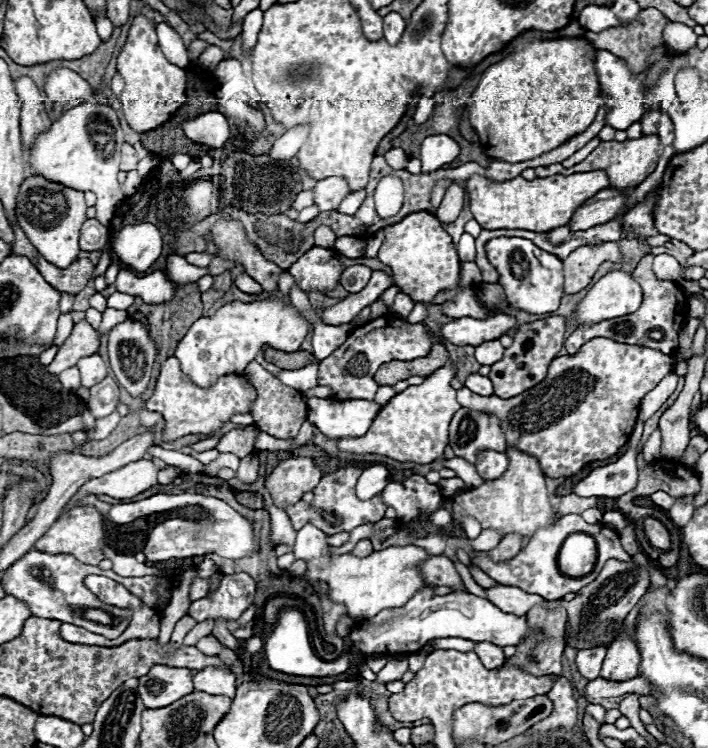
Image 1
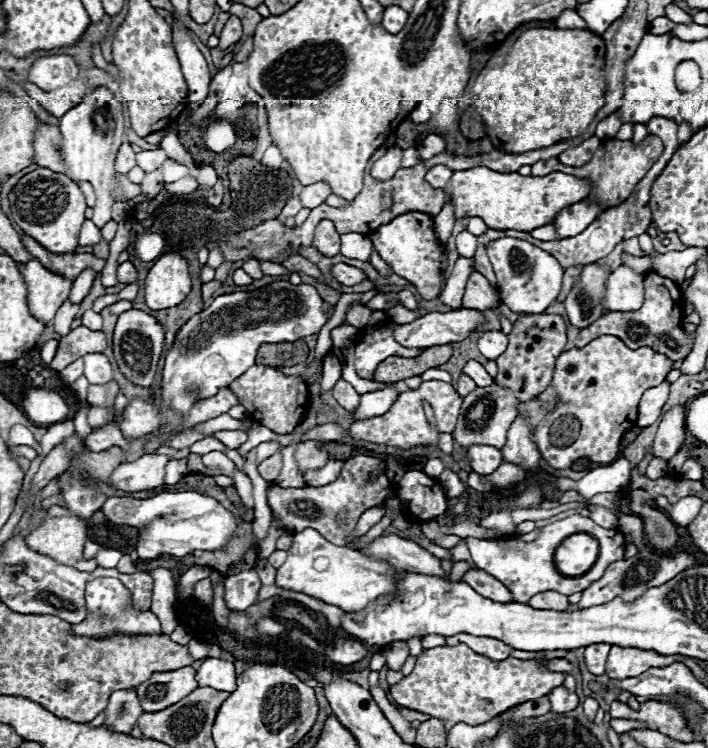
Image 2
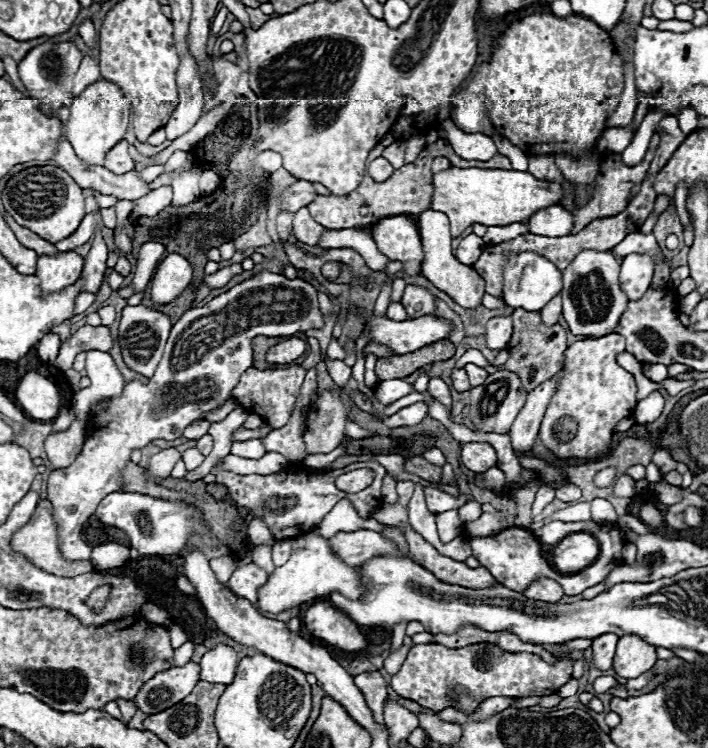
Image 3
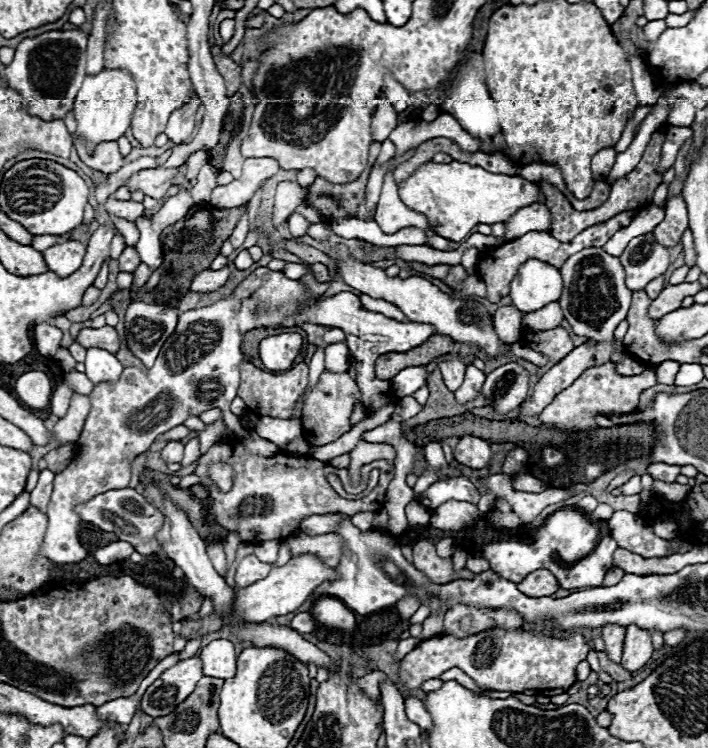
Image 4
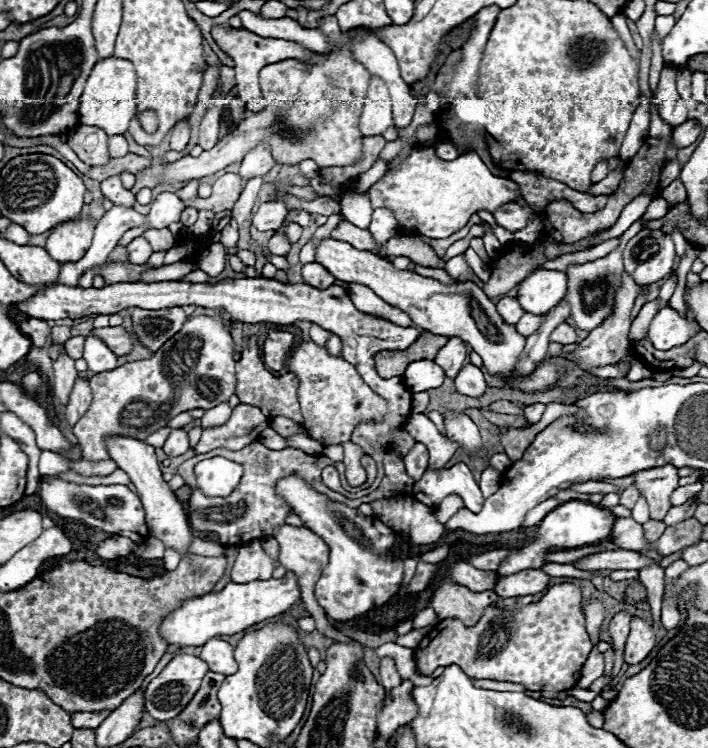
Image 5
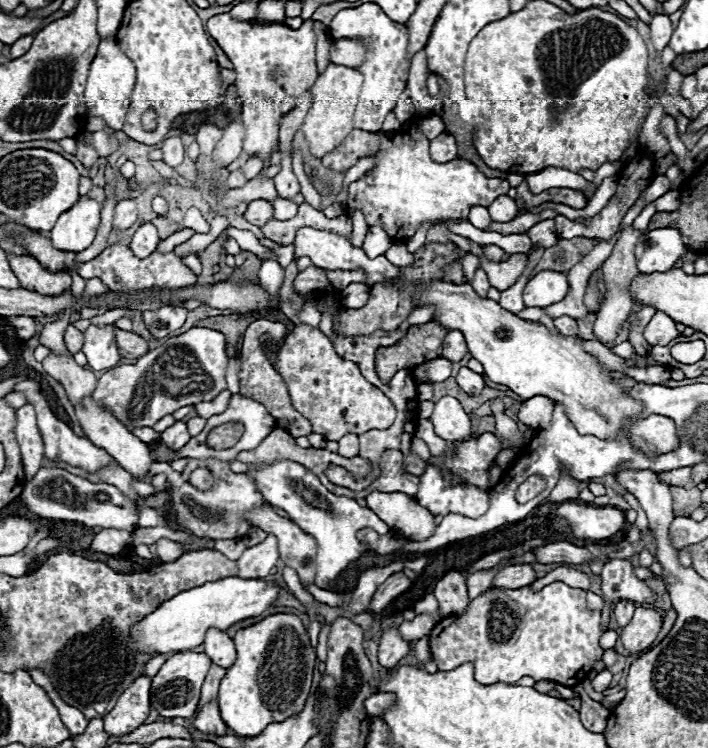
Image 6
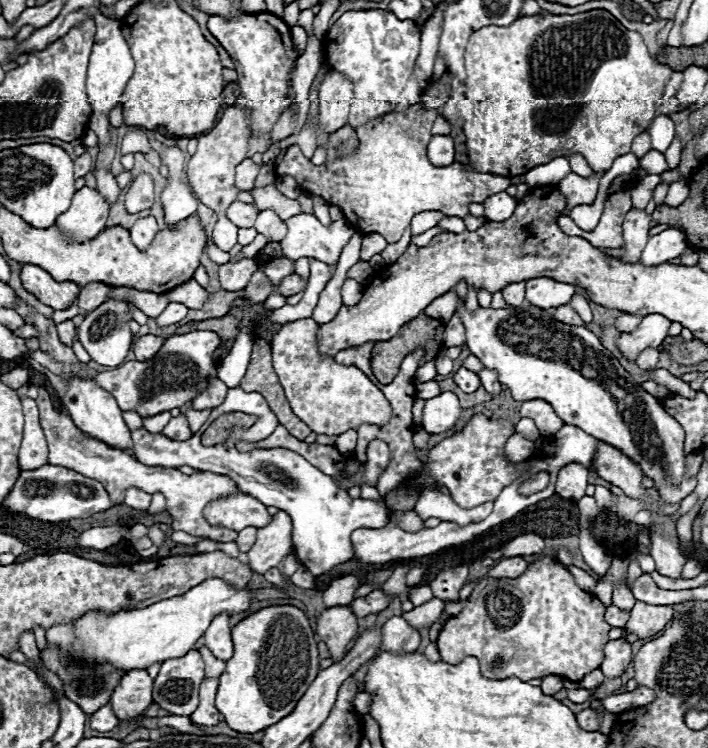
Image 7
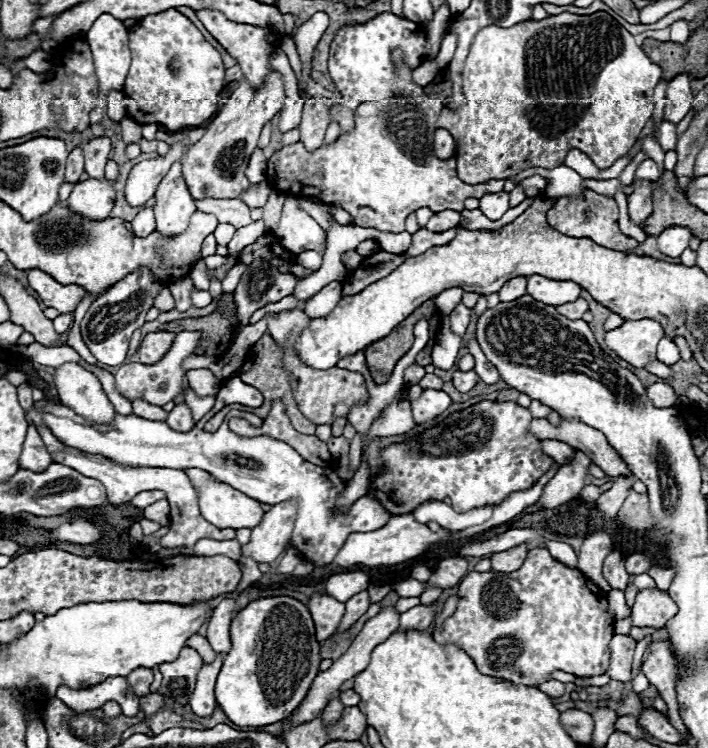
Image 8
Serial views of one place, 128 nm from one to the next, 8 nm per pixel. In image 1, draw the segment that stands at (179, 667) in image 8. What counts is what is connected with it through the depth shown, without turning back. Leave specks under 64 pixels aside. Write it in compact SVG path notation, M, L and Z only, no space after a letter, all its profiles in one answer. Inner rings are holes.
M162 664L152 666L150 672L140 678L138 690L146 708L164 708L194 690L192 670L170 668Z

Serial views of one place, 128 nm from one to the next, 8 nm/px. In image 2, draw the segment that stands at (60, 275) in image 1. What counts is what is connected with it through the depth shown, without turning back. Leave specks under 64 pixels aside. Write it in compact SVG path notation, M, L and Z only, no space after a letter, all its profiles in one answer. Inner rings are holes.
M22 234L22 242L28 248L28 252L36 260L40 260L46 268L50 268L52 272L58 272L58 274L62 274L62 276L66 276L70 280L74 280L84 268L94 268L96 272L100 272L104 268L104 264L106 264L106 260L94 258L90 254L74 254L74 252L70 252L70 254L56 256L56 254L48 252L44 246L40 246L36 240L32 240L28 234Z

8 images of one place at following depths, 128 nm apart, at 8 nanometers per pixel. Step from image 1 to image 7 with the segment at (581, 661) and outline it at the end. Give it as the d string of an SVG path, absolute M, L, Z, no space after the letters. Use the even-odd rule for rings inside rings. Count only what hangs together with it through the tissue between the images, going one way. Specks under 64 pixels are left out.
M616 584L614 592L612 592L612 604L616 604L622 610L630 610L636 604L636 598L632 596L632 592L626 584Z

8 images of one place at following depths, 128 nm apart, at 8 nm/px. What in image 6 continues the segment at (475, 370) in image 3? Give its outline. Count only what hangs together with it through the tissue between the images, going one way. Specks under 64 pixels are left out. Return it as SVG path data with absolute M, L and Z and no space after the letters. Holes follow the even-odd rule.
M460 368L460 372L458 372L458 376L456 376L456 382L464 388L464 392L468 392L468 394L480 394L482 392L482 388L484 388L484 378L480 376L480 374L476 374L476 372L472 372L470 368Z

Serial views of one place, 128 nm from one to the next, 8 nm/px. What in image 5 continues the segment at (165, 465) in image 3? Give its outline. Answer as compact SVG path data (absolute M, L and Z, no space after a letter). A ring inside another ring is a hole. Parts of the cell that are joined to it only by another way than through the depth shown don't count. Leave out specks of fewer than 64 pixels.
M182 428L172 430L170 436L168 436L168 440L166 440L166 444L164 444L162 448L164 448L164 452L166 452L168 456L180 456L180 454L184 454L184 452L190 448L190 444L188 444L188 434L186 434Z

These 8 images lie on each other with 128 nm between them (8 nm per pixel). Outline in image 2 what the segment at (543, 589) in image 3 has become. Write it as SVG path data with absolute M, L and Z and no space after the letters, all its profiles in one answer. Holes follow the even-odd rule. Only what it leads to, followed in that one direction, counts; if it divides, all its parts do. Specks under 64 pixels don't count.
M540 592L540 594L532 596L532 600L528 604L532 608L540 608L540 610L566 610L568 596L564 596L560 592Z

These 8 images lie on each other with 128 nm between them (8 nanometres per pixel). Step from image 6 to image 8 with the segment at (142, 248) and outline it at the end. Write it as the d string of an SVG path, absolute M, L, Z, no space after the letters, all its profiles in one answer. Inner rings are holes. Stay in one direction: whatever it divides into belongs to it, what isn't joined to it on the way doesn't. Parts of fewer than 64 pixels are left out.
M142 208L142 210L136 214L136 218L132 220L132 230L134 230L134 234L138 234L138 236L148 236L154 228L156 228L156 224L154 224L152 208Z

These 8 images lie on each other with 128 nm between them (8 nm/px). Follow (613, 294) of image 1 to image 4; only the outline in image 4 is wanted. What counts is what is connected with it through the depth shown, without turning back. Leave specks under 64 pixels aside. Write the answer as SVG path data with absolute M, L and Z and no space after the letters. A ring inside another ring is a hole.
M644 234L628 242L620 260L626 270L626 286L630 290L644 290L648 282L666 272L670 266L670 252L654 234Z

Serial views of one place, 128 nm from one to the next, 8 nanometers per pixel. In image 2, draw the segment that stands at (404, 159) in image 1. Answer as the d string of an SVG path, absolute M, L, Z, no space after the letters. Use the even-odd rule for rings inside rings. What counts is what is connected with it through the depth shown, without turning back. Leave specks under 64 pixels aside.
M388 148L388 152L374 162L370 174L376 180L390 180L396 170L400 170L400 160L402 160L402 150L400 148Z

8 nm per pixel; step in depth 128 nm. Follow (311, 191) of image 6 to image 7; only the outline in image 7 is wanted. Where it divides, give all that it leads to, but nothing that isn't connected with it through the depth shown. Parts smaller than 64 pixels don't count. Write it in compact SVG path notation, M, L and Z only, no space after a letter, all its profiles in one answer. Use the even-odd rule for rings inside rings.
M312 196L314 200L314 216L324 224L324 226L330 226L332 224L332 218L328 214L328 204L326 200L320 200L320 196Z

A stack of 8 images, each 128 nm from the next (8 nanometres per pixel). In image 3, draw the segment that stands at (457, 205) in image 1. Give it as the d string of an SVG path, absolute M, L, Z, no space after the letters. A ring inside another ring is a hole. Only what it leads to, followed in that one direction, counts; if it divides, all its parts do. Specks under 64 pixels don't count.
M426 210L424 214L418 214L418 216L412 214L412 218L418 224L418 232L422 236L422 246L424 246L424 252L428 254L428 262L422 264L422 274L436 288L444 290L462 308L476 308L476 306L480 306L480 300L484 296L484 280L476 274L474 268L460 264L456 260L456 256L452 254L452 248L450 248L452 236L450 236L450 224L448 224L446 214L436 212L436 210Z

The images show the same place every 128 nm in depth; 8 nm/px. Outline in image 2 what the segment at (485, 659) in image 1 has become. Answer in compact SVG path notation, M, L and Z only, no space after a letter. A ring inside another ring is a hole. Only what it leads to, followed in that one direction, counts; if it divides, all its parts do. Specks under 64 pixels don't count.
M456 634L446 638L446 644L468 644L474 652L490 656L492 660L504 660L512 654L512 646L504 644L502 640L496 638L486 638L486 636L472 636L472 634Z

